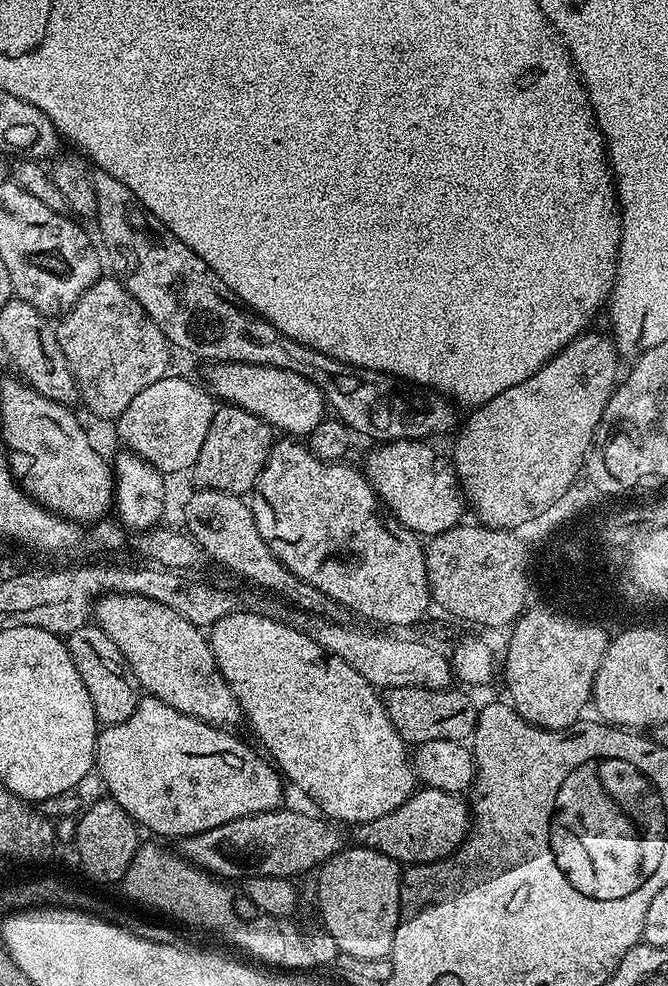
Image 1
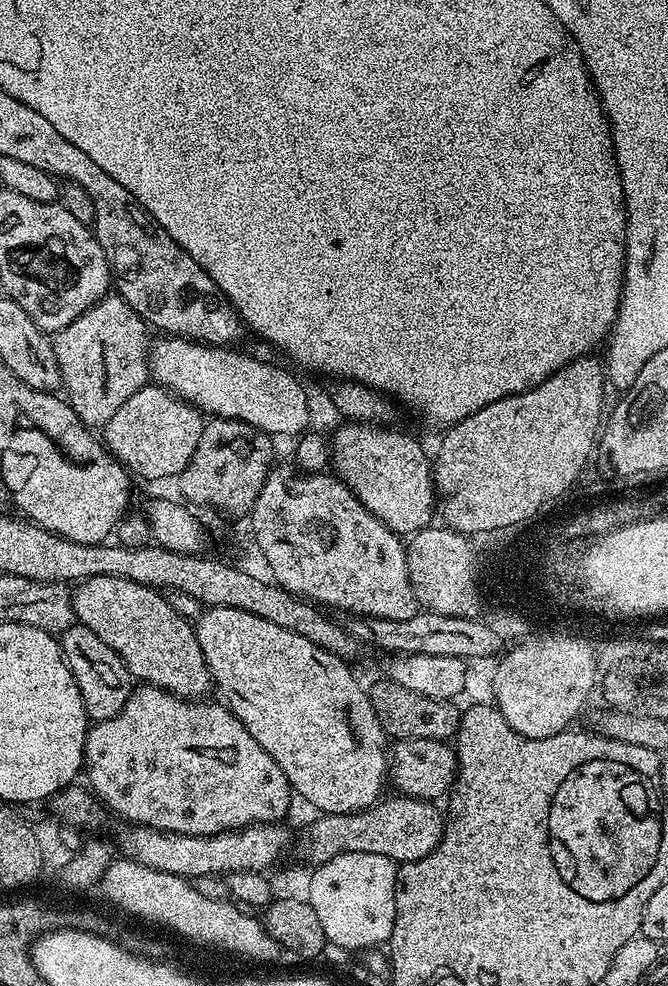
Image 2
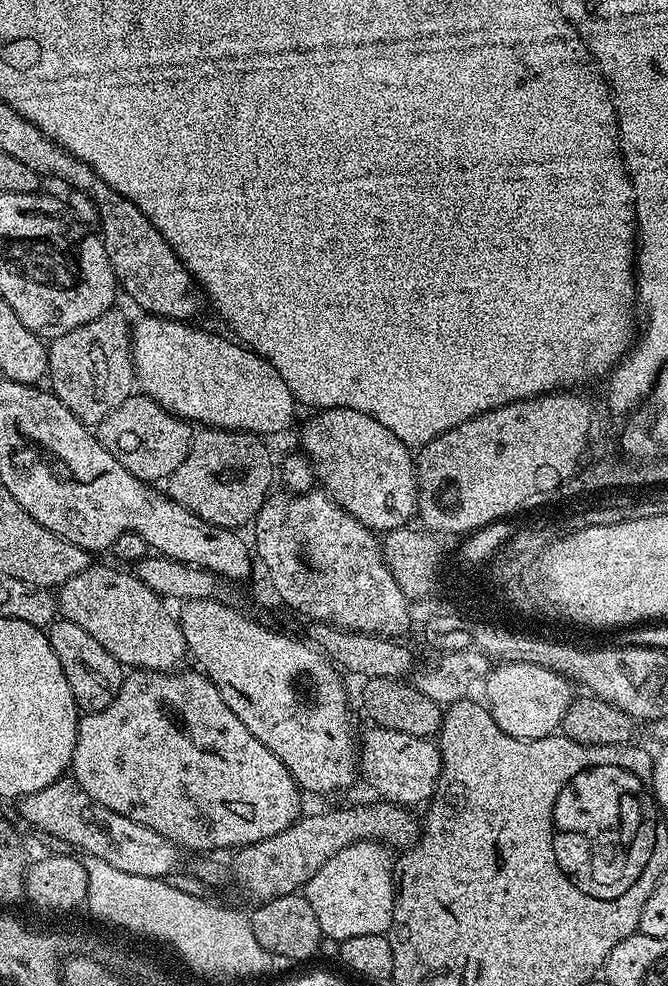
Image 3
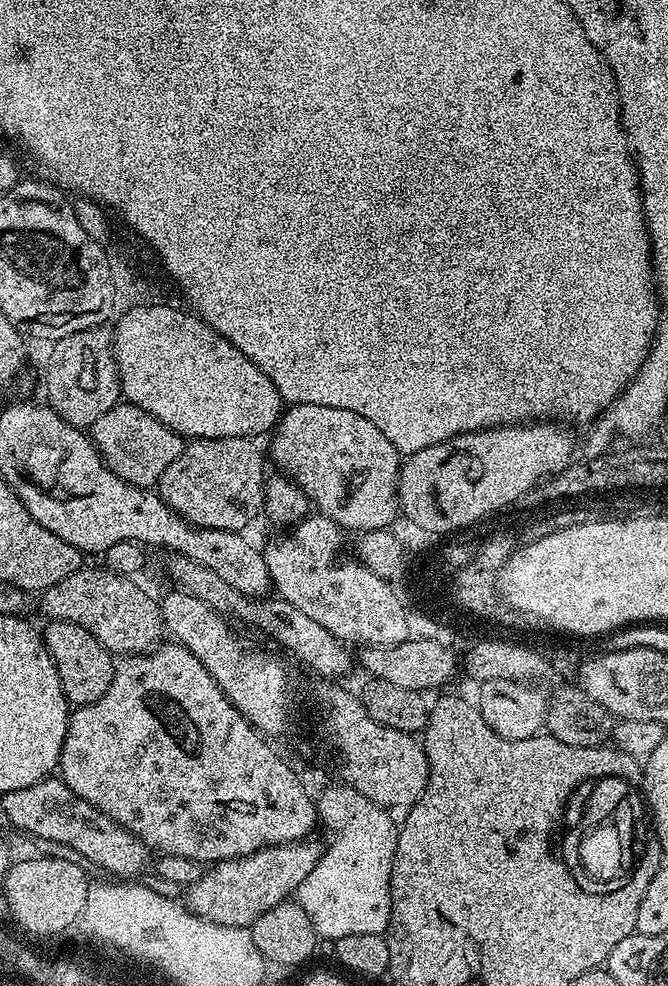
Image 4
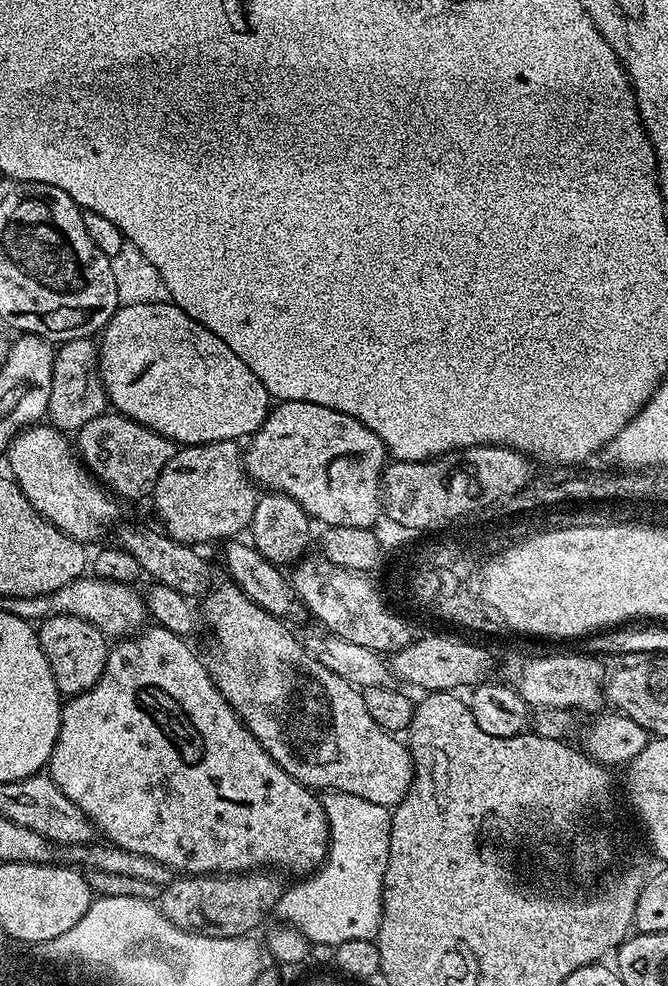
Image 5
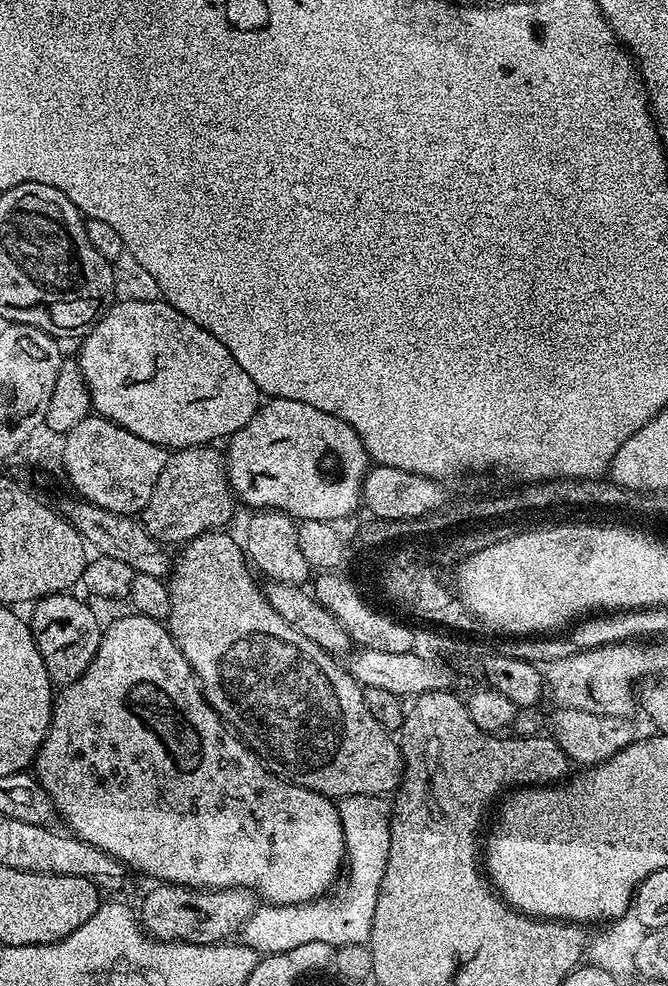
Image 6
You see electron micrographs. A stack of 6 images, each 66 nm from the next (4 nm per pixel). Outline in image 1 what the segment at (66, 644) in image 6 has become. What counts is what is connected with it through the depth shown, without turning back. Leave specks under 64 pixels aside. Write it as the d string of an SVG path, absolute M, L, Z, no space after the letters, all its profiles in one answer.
M89 622L71 632L66 643L74 666L78 666L78 674L82 674L82 682L86 682L86 694L90 694L90 702L94 702L97 721L104 726L126 722L140 705L141 697L136 696L138 685L134 674L126 658L122 658L122 650L114 646L110 634L102 631L95 622Z

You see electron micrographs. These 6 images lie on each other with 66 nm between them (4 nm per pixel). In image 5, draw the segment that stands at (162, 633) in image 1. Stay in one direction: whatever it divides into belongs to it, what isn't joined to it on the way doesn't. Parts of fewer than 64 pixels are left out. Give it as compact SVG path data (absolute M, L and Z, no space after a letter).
M86 574L50 594L5 599L2 608L3 611L29 622L39 622L47 616L70 614L90 622L103 636L123 638L143 629L146 624L146 600L141 593L139 596L136 590L133 585L110 582L108 579L98 579L94 574Z

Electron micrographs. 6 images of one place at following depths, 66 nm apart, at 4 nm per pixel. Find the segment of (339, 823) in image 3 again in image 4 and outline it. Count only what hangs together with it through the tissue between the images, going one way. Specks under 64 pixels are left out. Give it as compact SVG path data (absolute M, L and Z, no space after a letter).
M305 838L296 840L292 844L274 844L270 848L263 848L237 860L217 860L204 872L202 878L198 878L198 882L187 885L186 907L195 916L200 916L215 924L251 929L252 923L262 917L262 914L266 914L268 910L287 901L295 893L302 878L306 878L306 874L310 874L310 870L314 870L314 866L318 866L324 850L325 845L319 844L316 838Z

